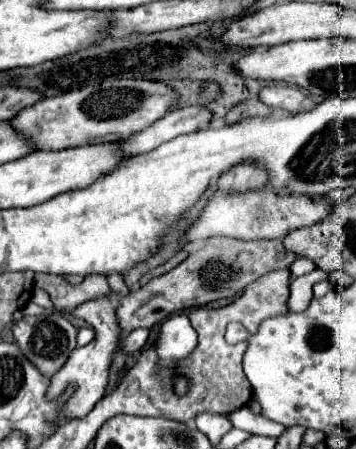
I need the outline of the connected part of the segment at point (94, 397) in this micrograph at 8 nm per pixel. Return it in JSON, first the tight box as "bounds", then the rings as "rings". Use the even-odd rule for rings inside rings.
{"bounds":[49,296,121,420],"rings":[[[107,296],[83,302],[71,312],[65,310],[65,314],[75,316],[79,320],[85,320],[95,330],[95,338],[87,346],[81,346],[81,348],[77,346],[71,352],[71,356],[67,358],[67,362],[63,364],[63,368],[51,376],[51,386],[49,386],[51,396],[59,396],[61,390],[69,382],[73,382],[77,386],[73,398],[69,398],[69,402],[63,406],[63,414],[69,420],[69,418],[75,418],[75,416],[89,414],[89,410],[105,396],[105,390],[107,390],[107,384],[109,384],[109,372],[111,372],[109,368],[111,368],[111,362],[113,362],[113,354],[119,346],[121,330],[119,330],[119,322],[117,322],[117,314],[115,314],[115,304]]]}

